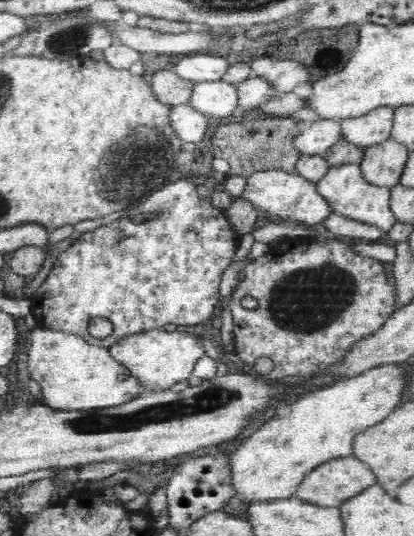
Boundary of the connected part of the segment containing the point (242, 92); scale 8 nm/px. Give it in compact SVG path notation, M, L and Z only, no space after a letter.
M250 77L241 81L237 86L237 111L247 114L256 109L261 103L277 96L272 85L262 77Z

